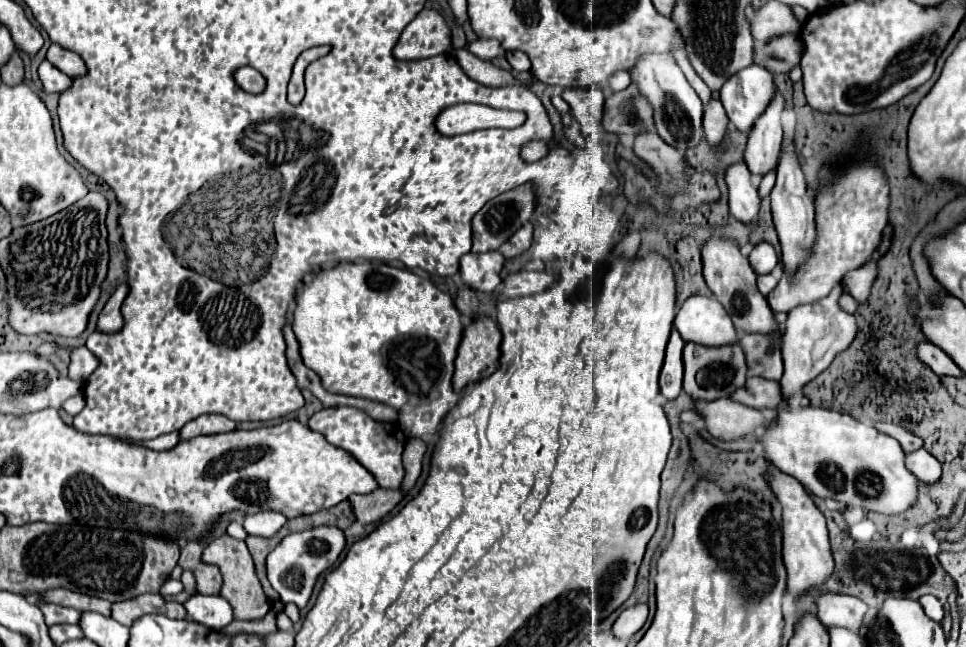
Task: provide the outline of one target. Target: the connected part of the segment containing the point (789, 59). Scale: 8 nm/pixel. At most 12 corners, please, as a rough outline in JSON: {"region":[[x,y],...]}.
{"region":[[785,33],[755,47],[753,63],[771,73],[799,65],[805,45]]}

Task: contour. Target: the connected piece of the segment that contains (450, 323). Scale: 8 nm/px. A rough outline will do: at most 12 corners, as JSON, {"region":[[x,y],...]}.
{"region":[[407,269],[319,271],[295,299],[327,391],[435,435],[459,401],[453,299]]}

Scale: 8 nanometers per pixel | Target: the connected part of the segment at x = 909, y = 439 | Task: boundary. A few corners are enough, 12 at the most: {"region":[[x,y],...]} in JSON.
{"region":[[873,423],[897,439],[905,453],[923,447],[919,437],[893,423]]}

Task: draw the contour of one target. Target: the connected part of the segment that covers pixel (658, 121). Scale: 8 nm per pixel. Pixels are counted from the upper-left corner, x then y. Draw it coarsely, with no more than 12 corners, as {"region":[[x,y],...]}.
{"region":[[645,55],[631,79],[659,137],[679,151],[703,137],[703,105],[671,55]]}

